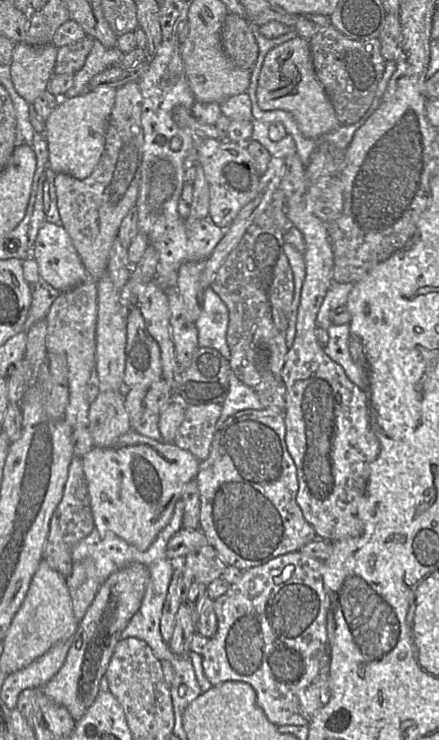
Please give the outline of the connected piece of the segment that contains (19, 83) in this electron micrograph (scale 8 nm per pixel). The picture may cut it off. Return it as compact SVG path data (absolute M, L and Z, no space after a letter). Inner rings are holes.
M16 43L9 65L16 91L30 104L30 121L36 132L43 134L45 124L32 107L34 100L46 91L54 75L58 48L52 43L32 46Z

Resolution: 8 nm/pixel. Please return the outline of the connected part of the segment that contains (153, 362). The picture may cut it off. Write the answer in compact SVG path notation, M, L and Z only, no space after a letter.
M129 305L126 317L125 371L123 382L126 388L143 386L148 389L162 379L161 352L159 345L147 331L140 310L136 305Z

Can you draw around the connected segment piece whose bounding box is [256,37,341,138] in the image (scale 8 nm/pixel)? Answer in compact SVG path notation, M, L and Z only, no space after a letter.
M301 37L288 40L266 55L258 78L256 97L257 104L263 111L288 112L306 138L318 138L341 125L315 74L309 40Z

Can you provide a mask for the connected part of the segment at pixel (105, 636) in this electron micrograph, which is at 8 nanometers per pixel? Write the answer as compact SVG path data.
M133 563L101 583L93 602L78 623L63 666L42 687L43 693L64 706L75 721L83 717L97 697L100 681L105 676L117 643L122 640L121 633L140 608L149 578L145 565Z

